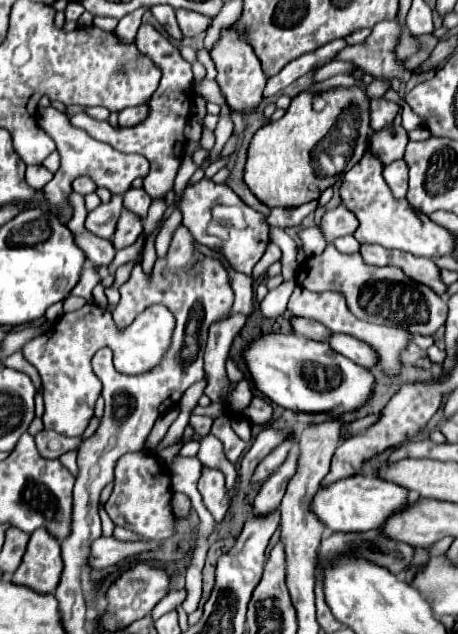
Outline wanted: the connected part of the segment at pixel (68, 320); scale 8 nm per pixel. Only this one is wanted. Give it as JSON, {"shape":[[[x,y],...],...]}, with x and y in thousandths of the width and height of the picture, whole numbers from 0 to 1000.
{"shape":[[[188,479],[157,495],[140,495],[105,524],[96,524],[96,527],[79,530],[74,536],[66,536],[61,543],[52,543],[52,565],[70,577],[83,580],[92,606],[96,606],[96,656],[92,656],[96,675],[118,678],[140,688],[179,688],[205,656],[205,637],[223,618],[223,606],[197,577],[205,555],[236,546],[236,549],[245,549],[247,571],[258,587],[306,590],[314,584],[328,584],[332,577],[341,577],[349,571],[349,565],[358,562],[358,552],[367,549],[367,539],[376,530],[376,511],[380,511],[376,492],[362,483],[341,479],[341,483],[328,483],[323,489],[314,489],[310,498],[301,498],[277,517],[262,521],[236,489],[223,489],[218,483]]]}

